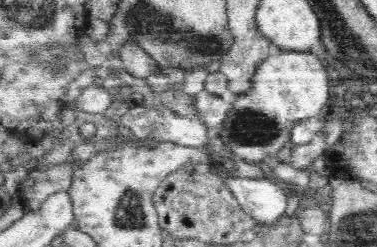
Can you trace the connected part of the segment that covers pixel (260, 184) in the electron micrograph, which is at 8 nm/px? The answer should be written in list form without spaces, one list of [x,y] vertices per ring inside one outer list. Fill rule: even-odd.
[[[233,175],[225,180],[225,185],[234,193],[243,212],[259,226],[273,225],[285,215],[289,186],[267,178],[241,178]]]

